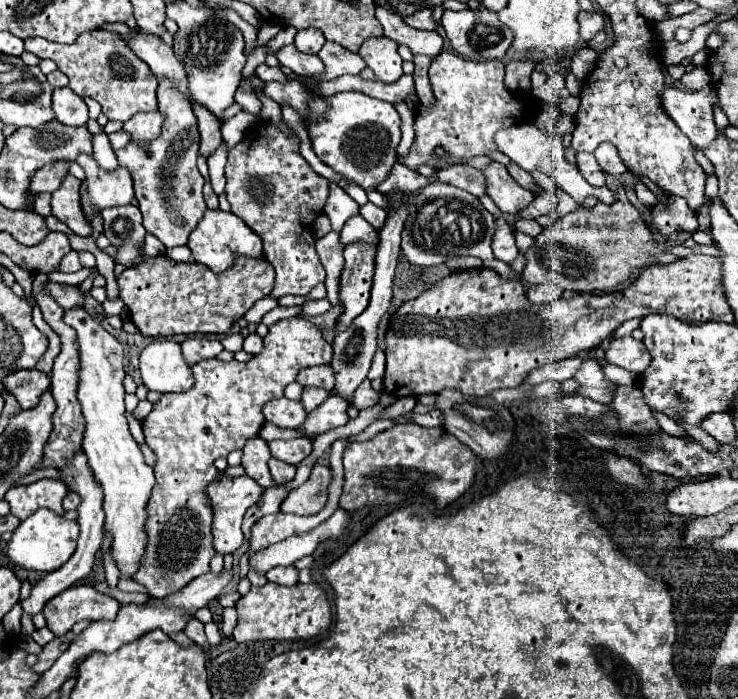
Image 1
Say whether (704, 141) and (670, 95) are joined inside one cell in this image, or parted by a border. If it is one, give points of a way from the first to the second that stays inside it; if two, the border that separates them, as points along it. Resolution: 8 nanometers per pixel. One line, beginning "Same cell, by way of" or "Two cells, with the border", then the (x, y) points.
Same cell, by way of (673, 111)

